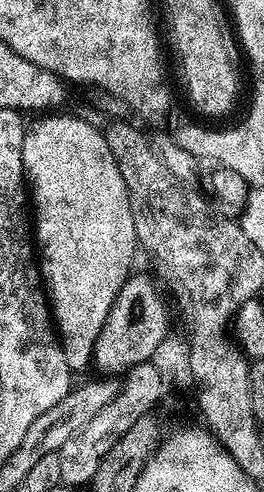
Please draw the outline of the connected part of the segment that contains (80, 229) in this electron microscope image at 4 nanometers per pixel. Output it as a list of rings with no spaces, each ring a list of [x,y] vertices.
[[[48,114],[45,120],[40,120],[36,125],[27,129],[24,145],[22,146],[22,162],[24,163],[24,174],[27,187],[30,189],[30,204],[36,207],[36,224],[34,220],[34,248],[38,253],[38,267],[42,277],[43,287],[46,289],[48,303],[50,305],[50,315],[54,321],[55,331],[58,333],[58,343],[64,349],[64,361],[68,363],[69,369],[76,369],[76,366],[88,366],[92,355],[92,346],[96,343],[96,338],[102,326],[106,322],[109,312],[112,310],[112,303],[116,300],[116,295],[120,293],[120,288],[130,275],[128,267],[132,264],[132,255],[138,249],[136,238],[136,223],[130,210],[130,200],[128,192],[124,189],[124,180],[120,176],[120,171],[116,166],[111,152],[108,149],[108,141],[103,135],[100,136],[97,130],[84,120],[79,120],[76,116],[56,116],[60,114]]]

